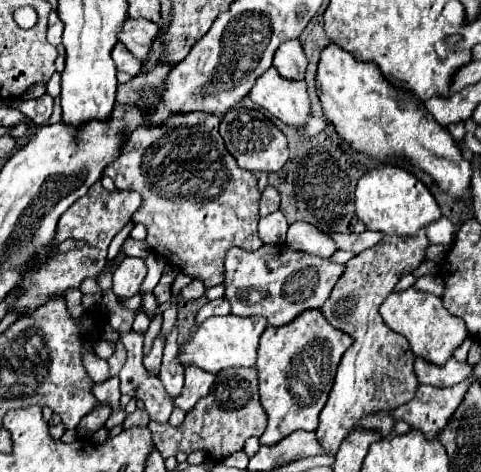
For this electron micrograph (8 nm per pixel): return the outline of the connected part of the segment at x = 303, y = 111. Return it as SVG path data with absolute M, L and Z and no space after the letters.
M274 67L256 79L250 91L250 99L280 121L294 127L304 125L306 117L310 115L306 81L286 79Z

